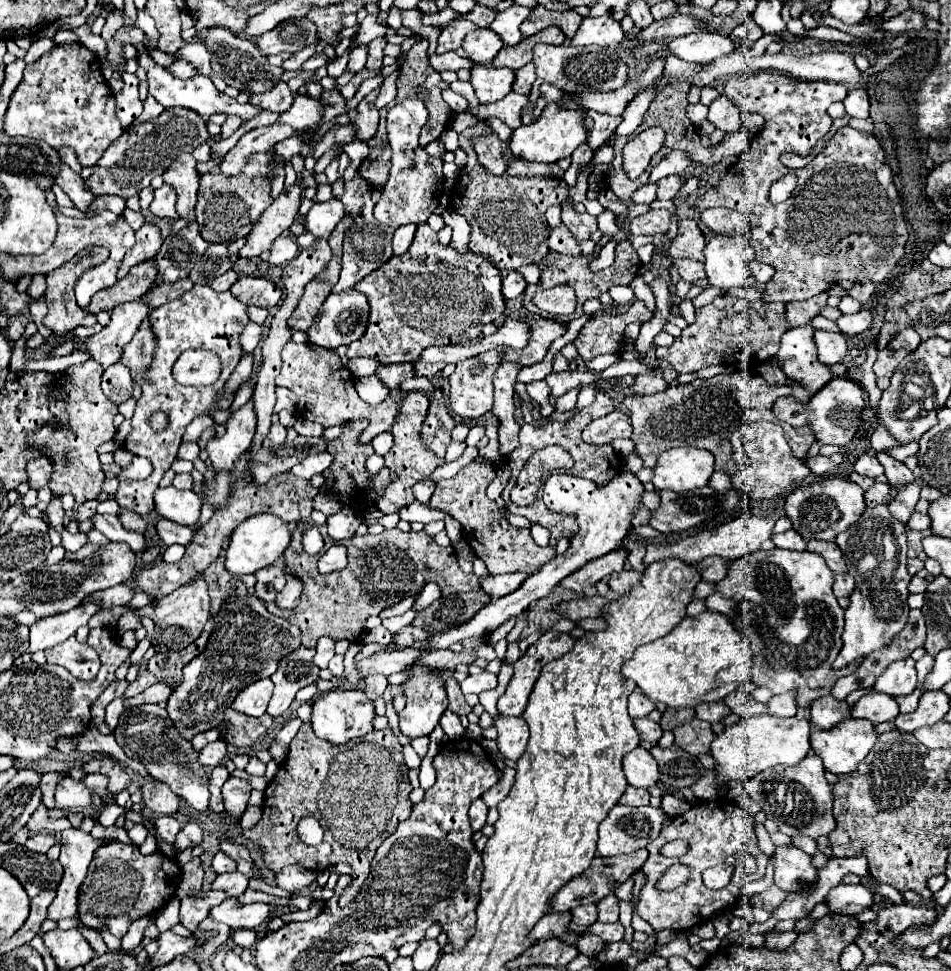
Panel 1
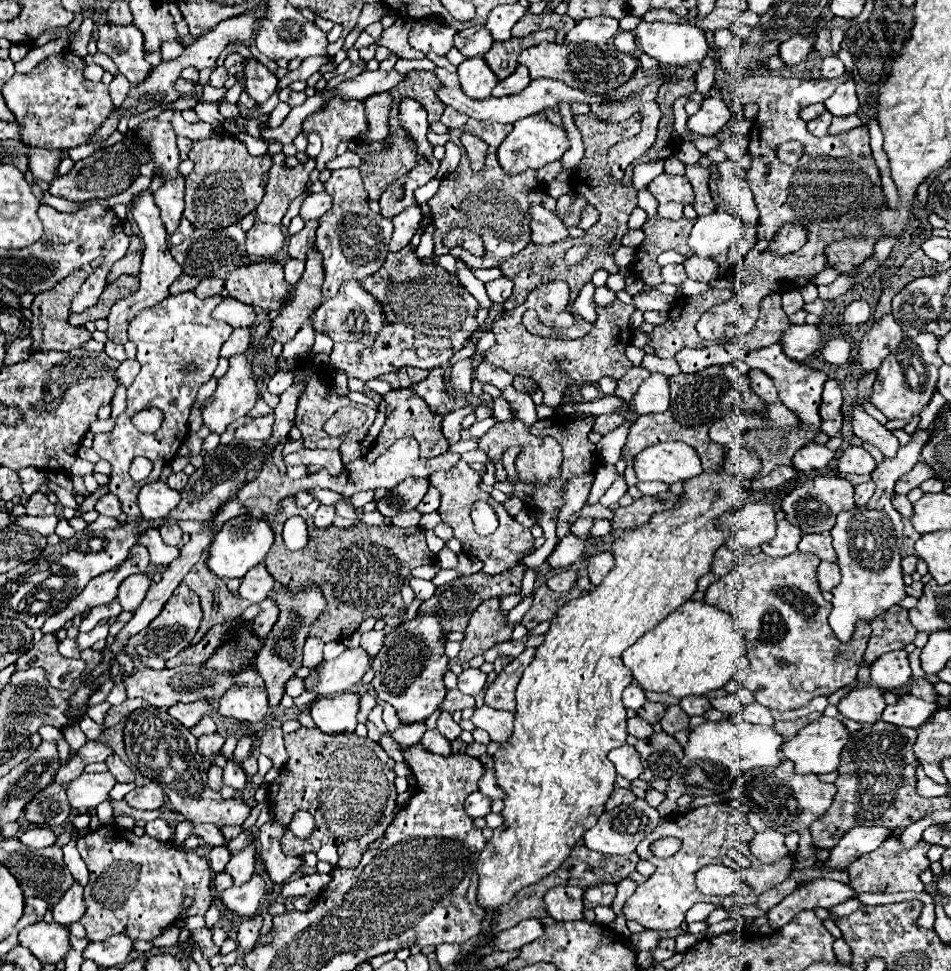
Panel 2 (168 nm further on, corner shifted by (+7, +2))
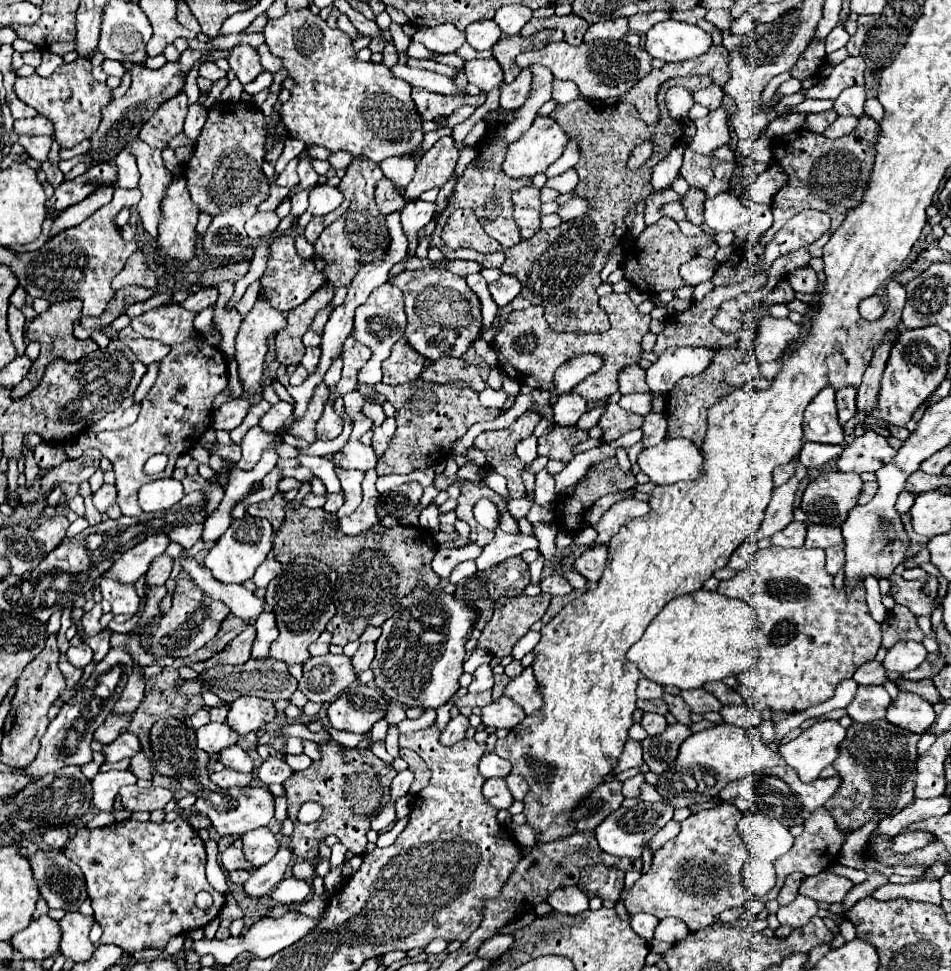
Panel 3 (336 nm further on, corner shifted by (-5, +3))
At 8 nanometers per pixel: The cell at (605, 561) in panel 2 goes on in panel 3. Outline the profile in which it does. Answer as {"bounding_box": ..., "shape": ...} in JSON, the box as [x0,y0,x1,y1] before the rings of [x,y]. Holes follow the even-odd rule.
{"bounding_box":[573,545,607,583],"shape":[[[597,545],[597,547],[589,547],[587,551],[583,551],[575,559],[573,569],[577,573],[581,573],[587,581],[595,583],[595,581],[599,581],[603,569],[605,569],[605,561],[607,561],[607,547],[605,545]]]}

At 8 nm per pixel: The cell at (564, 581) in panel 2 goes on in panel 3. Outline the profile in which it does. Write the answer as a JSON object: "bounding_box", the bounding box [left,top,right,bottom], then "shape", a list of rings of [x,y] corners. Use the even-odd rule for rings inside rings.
{"bounding_box":[539,575,573,595],"shape":[[[549,575],[539,585],[541,585],[541,591],[549,595],[569,595],[573,591],[573,587],[561,575]]]}

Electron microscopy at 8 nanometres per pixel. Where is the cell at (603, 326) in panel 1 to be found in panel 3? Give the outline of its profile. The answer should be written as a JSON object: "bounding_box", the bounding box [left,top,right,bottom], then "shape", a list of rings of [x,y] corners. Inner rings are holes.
{"bounding_box":[491,293,651,403],"shape":[[[611,293],[607,297],[601,297],[599,303],[605,303],[605,313],[611,323],[609,331],[605,331],[605,333],[583,333],[583,331],[559,333],[559,331],[553,331],[547,325],[541,307],[527,307],[523,311],[511,311],[507,315],[507,321],[499,327],[499,331],[491,343],[493,349],[497,351],[499,369],[505,375],[509,375],[513,381],[517,381],[519,385],[537,387],[537,389],[553,389],[553,375],[559,369],[559,365],[563,365],[569,359],[583,355],[583,353],[601,353],[605,359],[603,367],[597,373],[589,375],[573,391],[579,393],[581,397],[585,397],[589,403],[611,397],[617,391],[619,369],[633,365],[633,363],[637,365],[637,361],[641,357],[641,339],[649,331],[651,317],[641,315],[627,295]]]}

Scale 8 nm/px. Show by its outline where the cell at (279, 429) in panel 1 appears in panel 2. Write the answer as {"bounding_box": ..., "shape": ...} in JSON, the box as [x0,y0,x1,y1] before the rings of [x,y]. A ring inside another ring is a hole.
{"bounding_box":[235,416,273,440],"shape":[[[263,416],[263,418],[255,418],[253,422],[241,426],[235,436],[239,440],[267,440],[271,438],[273,432],[273,416]]]}

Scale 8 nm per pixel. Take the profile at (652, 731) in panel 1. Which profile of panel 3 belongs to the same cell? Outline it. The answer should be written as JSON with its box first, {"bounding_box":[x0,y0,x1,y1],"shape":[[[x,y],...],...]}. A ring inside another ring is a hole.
{"bounding_box":[641,713,667,735],"shape":[[[645,713],[641,719],[641,727],[647,731],[647,735],[659,735],[667,729],[667,721],[663,715],[657,713]]]}

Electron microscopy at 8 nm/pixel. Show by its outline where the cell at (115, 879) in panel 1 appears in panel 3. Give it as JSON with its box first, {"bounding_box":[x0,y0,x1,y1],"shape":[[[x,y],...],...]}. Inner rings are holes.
{"bounding_box":[63,817,225,951],"shape":[[[177,817],[175,821],[161,821],[161,823],[151,823],[151,821],[139,823],[127,819],[101,829],[83,827],[67,843],[67,849],[63,853],[67,859],[77,863],[85,875],[93,917],[103,927],[101,943],[113,943],[125,951],[141,951],[149,945],[163,949],[173,935],[183,935],[191,929],[205,927],[209,921],[213,921],[219,915],[225,903],[225,897],[207,883],[205,877],[207,855],[199,833],[181,817]],[[199,891],[209,891],[215,899],[213,905],[205,911],[195,905],[195,895]]]}

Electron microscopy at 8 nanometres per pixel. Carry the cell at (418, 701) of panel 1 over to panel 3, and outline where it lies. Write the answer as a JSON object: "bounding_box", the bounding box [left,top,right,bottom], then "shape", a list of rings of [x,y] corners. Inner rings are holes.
{"bounding_box":[371,587,477,709],"shape":[[[413,587],[413,591],[401,599],[399,609],[381,625],[383,631],[375,643],[377,653],[371,663],[377,687],[383,689],[383,693],[391,701],[397,701],[405,707],[437,709],[445,705],[459,689],[459,677],[463,673],[463,661],[465,661],[465,643],[471,637],[475,621],[477,621],[475,609],[459,601],[455,595],[445,593],[441,587],[433,589]]]}

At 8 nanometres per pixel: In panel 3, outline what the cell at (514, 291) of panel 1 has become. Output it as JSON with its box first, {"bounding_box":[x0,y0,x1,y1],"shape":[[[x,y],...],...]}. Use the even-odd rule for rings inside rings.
{"bounding_box":[489,275,521,307],"shape":[[[501,275],[497,281],[489,283],[489,291],[491,291],[493,301],[495,301],[499,307],[505,307],[505,305],[509,305],[509,303],[519,295],[521,285],[519,285],[517,277]]]}

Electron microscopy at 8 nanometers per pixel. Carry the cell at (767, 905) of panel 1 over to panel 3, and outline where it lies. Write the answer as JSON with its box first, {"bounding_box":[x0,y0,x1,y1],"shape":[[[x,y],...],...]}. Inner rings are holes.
{"bounding_box":[777,873,805,905],"shape":[[[791,873],[791,875],[787,877],[783,889],[781,889],[779,895],[777,895],[779,905],[789,905],[789,903],[797,897],[797,889],[799,889],[799,885],[801,885],[803,879],[805,879],[803,873]]]}

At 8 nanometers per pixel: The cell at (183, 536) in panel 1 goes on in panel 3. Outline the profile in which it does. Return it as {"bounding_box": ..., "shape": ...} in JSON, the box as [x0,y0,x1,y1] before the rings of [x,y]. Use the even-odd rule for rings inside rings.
{"bounding_box":[169,525,203,549],"shape":[[[181,525],[181,527],[175,527],[169,537],[171,541],[179,543],[183,549],[189,549],[193,547],[199,539],[201,539],[201,531],[203,531],[203,525]]]}

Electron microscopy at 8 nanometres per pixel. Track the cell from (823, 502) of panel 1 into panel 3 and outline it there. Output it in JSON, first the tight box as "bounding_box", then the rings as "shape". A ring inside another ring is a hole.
{"bounding_box":[801,473,861,525],"shape":[[[823,473],[813,479],[801,499],[801,509],[809,515],[809,523],[841,525],[849,509],[857,505],[861,477],[855,473]]]}

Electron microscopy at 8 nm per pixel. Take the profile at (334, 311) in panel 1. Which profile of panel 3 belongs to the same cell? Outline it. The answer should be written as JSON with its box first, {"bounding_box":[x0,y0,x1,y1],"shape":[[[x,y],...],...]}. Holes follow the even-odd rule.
{"bounding_box":[355,283,407,389],"shape":[[[385,283],[377,287],[371,297],[355,311],[355,339],[369,345],[373,351],[373,357],[369,361],[369,367],[363,367],[357,377],[357,389],[361,385],[375,385],[381,381],[381,363],[387,359],[387,353],[391,351],[391,345],[399,341],[405,333],[407,317],[405,317],[405,305],[403,305],[403,293],[391,285]]]}

